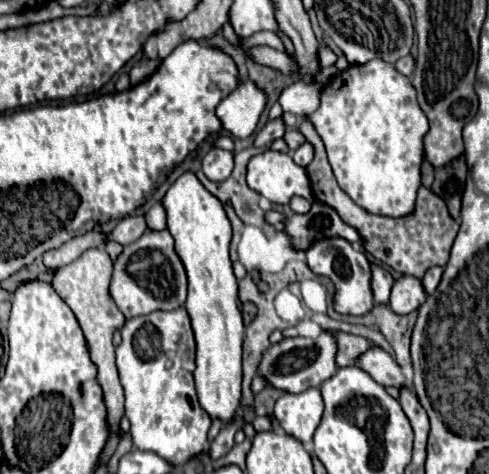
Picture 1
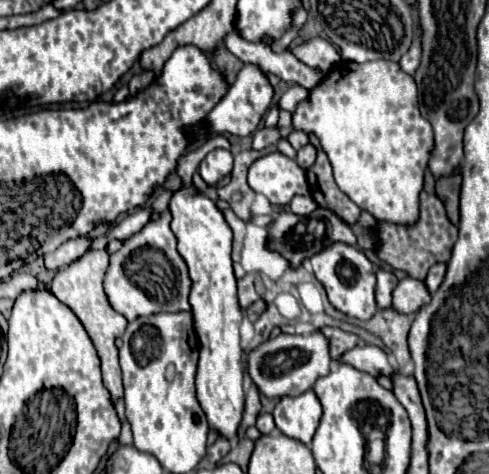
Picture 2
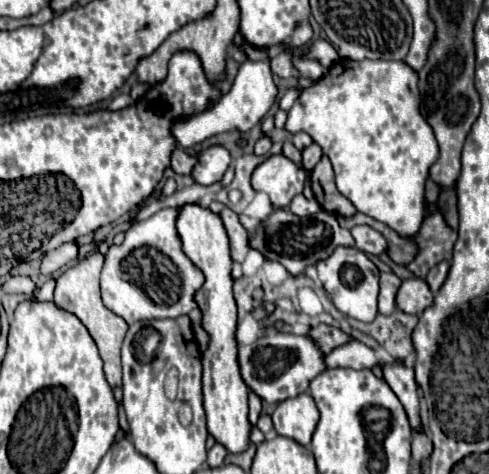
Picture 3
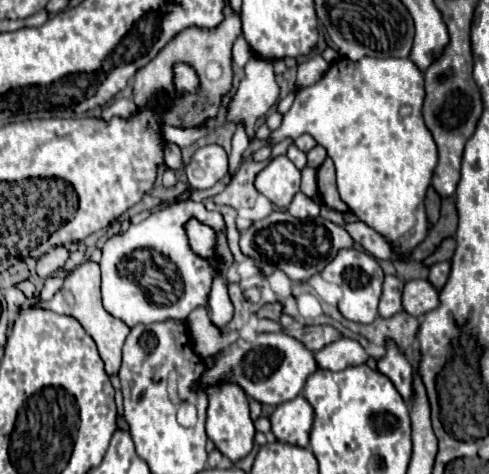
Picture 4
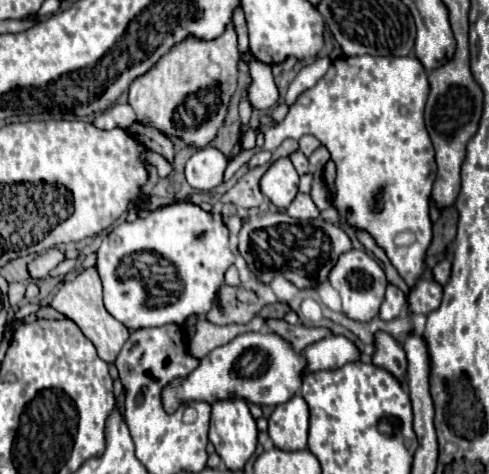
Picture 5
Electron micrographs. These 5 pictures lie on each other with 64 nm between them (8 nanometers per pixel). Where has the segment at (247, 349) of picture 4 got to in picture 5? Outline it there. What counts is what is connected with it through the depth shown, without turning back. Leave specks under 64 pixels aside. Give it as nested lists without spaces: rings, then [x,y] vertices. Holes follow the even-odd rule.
[[[270,330],[246,332],[204,356],[186,380],[174,380],[164,388],[162,400],[166,412],[174,412],[182,402],[190,400],[206,400],[212,404],[224,398],[244,398],[258,406],[278,406],[288,402],[300,390],[304,374],[306,356],[296,352],[288,340]]]

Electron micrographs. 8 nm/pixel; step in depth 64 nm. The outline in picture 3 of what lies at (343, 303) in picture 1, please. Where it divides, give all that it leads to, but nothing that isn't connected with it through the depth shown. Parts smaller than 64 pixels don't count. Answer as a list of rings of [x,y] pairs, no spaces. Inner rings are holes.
[[[338,246],[326,260],[316,262],[316,270],[318,270],[318,278],[322,280],[324,288],[332,294],[334,306],[342,314],[356,318],[360,322],[372,322],[376,318],[376,314],[378,314],[376,298],[378,298],[378,276],[380,276],[380,272],[364,252],[360,252],[356,248]]]

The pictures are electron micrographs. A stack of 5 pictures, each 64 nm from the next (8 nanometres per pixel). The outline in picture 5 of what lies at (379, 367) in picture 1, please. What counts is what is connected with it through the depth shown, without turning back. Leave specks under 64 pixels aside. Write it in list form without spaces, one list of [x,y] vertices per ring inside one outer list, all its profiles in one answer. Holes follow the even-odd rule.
[[[336,334],[312,344],[312,348],[306,348],[304,354],[308,360],[306,372],[336,370],[342,368],[344,364],[360,360],[360,350],[356,348],[356,344],[346,336],[336,336]]]

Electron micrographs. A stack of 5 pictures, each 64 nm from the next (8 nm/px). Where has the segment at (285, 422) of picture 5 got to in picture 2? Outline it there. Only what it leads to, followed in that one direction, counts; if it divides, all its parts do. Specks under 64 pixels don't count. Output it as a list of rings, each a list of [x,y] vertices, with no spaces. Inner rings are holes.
[[[314,390],[300,396],[284,396],[274,408],[276,426],[290,438],[310,446],[322,416],[322,404]]]

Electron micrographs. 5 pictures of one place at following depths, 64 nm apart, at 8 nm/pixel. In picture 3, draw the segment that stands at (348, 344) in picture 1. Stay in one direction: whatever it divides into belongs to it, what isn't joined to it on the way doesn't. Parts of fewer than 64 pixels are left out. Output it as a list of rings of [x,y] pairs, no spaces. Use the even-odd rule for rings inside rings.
[[[320,324],[320,326],[314,326],[310,330],[310,336],[320,344],[320,350],[324,354],[332,352],[334,348],[338,346],[344,346],[346,342],[352,340],[352,336],[348,336],[346,332],[342,332],[340,328],[334,328],[334,326],[326,326],[326,324]]]

